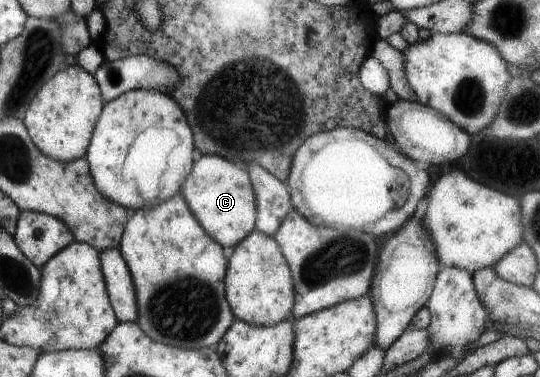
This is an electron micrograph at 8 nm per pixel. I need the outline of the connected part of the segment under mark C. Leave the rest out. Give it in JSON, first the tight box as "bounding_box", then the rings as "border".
{"bounding_box":[181,154,257,248],"border":[[[203,154],[193,163],[181,194],[203,230],[223,248],[239,244],[255,229],[257,203],[249,172],[244,165],[215,154]]]}

